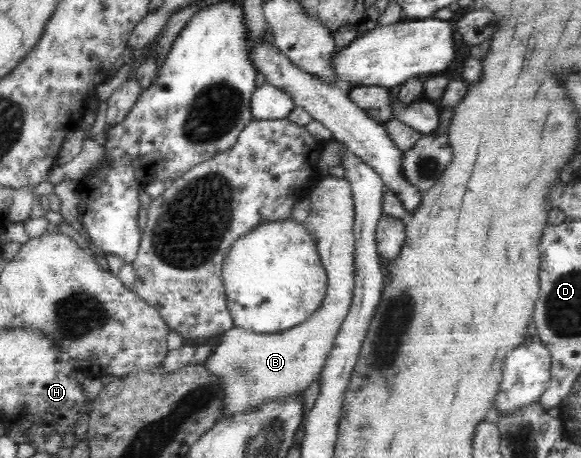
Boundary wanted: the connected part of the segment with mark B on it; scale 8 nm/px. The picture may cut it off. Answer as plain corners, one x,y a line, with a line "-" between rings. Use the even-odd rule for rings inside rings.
328,175
318,178
308,195
309,215
304,227
310,233
326,272
326,293
320,307
301,325
277,333
256,334
234,327
216,339
207,369
216,376
223,389
223,409
215,423
225,416
254,411
266,403
302,396
310,385
318,382
334,341
346,319
353,300
355,285
353,191
345,178

